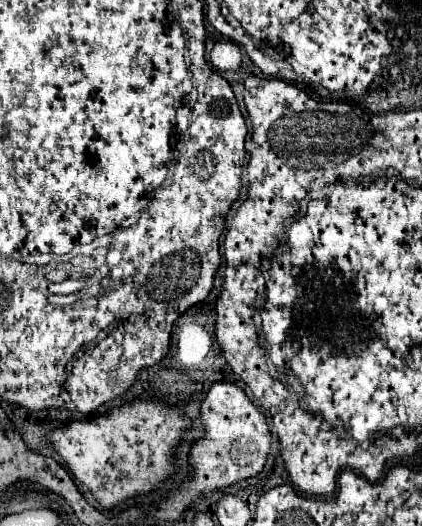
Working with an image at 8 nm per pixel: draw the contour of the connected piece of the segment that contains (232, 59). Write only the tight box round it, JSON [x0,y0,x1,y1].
[210,41,242,73]

